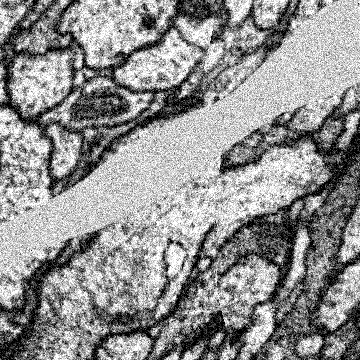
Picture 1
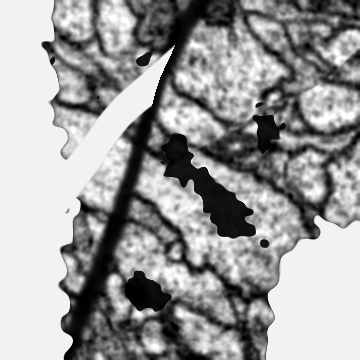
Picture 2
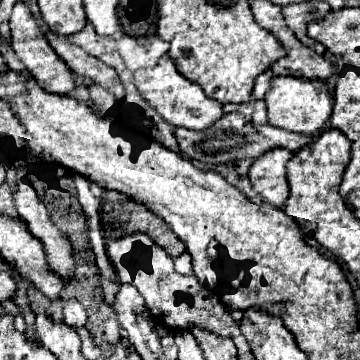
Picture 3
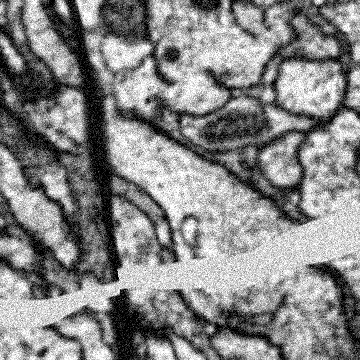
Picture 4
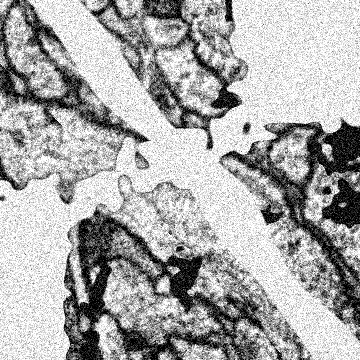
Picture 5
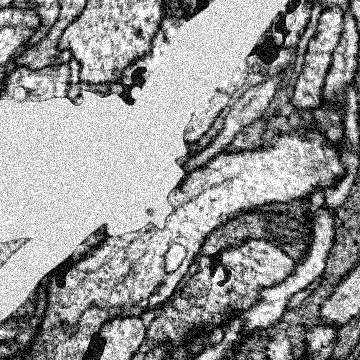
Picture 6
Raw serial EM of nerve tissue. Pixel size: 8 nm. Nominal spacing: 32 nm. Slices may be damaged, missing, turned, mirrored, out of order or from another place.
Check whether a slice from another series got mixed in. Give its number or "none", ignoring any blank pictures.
none

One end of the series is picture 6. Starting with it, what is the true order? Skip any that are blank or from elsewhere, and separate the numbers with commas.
6, 1, 4, 3, 5, 2

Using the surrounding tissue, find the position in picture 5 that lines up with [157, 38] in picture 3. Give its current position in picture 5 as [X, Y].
[177, 18]

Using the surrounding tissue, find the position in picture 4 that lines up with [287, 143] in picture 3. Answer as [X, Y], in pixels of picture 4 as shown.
[299, 125]

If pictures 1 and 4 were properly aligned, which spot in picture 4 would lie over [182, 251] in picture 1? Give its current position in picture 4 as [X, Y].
[181, 222]

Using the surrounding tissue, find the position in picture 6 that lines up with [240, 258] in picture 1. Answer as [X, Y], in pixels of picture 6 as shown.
[243, 241]

